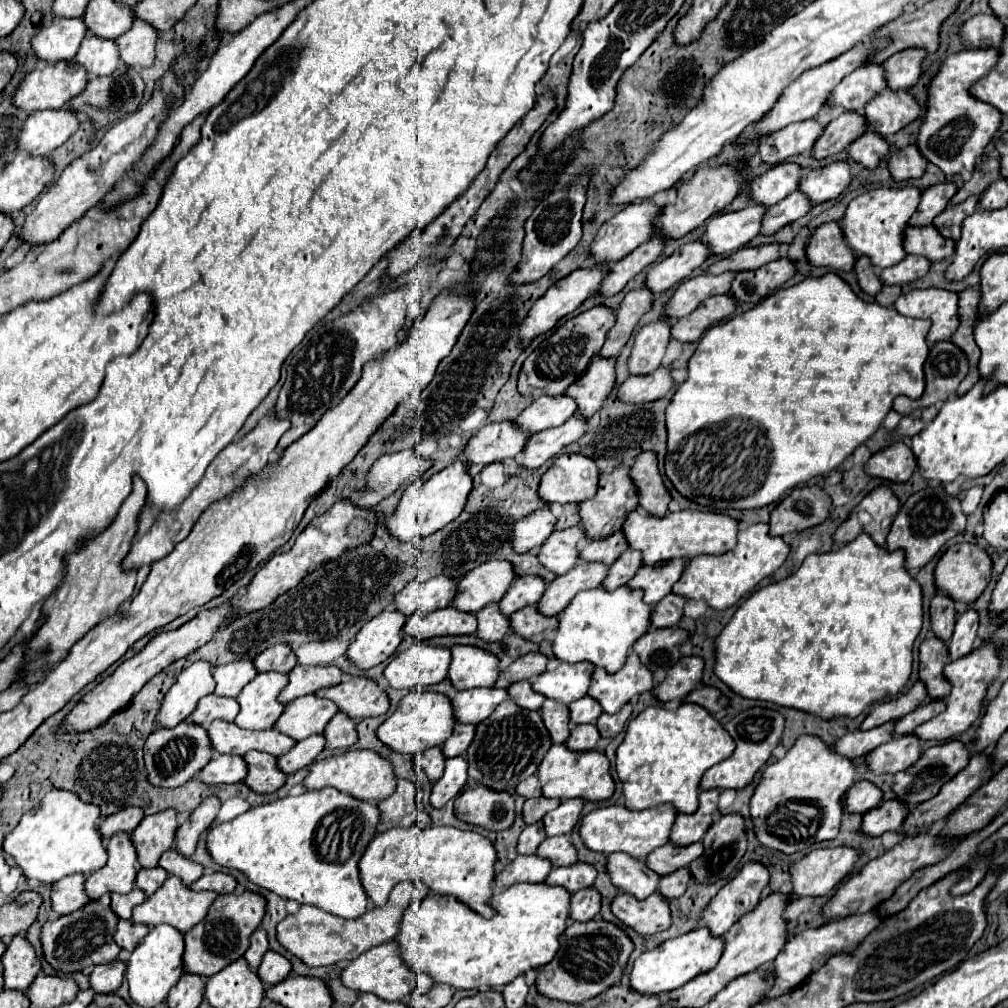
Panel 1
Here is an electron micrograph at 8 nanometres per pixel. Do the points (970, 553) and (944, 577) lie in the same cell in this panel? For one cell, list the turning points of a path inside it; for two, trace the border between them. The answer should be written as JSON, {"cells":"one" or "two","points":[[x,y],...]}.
{"cells":"one","points":[[953,560]]}

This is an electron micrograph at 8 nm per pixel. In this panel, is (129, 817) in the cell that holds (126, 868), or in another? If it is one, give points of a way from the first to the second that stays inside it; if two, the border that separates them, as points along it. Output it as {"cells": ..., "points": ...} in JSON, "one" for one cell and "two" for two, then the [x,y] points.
{"cells":"two","points":[[104,840],[110,839],[113,835],[119,833],[130,834]]}

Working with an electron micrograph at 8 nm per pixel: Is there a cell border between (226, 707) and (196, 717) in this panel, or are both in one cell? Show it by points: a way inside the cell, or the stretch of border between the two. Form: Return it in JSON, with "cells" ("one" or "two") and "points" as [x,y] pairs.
{"cells":"one","points":[[213,707],[203,709]]}

